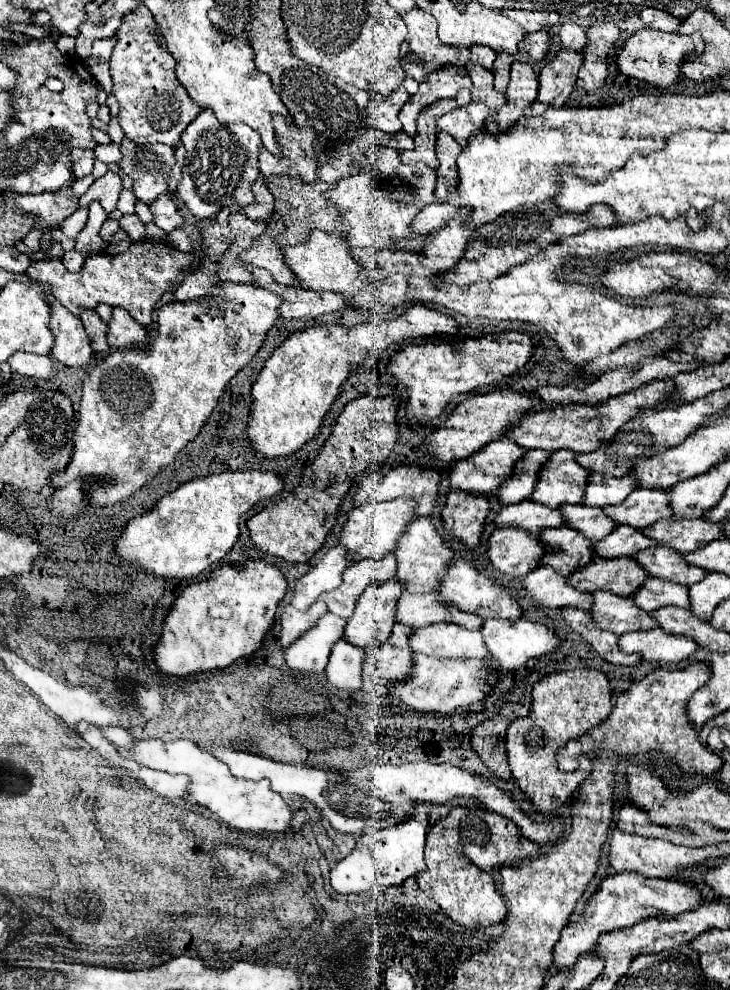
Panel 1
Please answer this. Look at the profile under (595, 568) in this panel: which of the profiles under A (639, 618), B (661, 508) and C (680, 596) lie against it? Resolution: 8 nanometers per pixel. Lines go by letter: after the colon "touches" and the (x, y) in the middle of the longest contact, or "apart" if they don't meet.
A: touches (612, 592)
B: apart
C: touches (640, 587)

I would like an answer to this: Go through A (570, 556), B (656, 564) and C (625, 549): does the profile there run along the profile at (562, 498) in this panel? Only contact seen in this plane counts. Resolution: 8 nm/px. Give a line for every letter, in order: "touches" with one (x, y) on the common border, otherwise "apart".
A: apart
B: apart
C: apart

